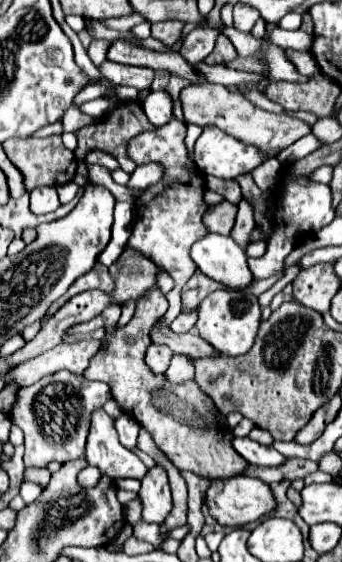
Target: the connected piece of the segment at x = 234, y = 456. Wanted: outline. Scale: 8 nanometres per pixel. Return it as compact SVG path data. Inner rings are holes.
M155 287L147 299L139 299L135 317L125 327L115 329L113 335L105 335L105 351L97 351L95 359L91 359L91 367L85 371L85 377L107 383L123 413L151 433L157 447L177 469L191 471L207 479L239 475L247 469L247 461L231 447L233 433L221 431L221 419L215 413L215 403L211 397L205 395L195 381L175 385L165 381L165 375L155 375L145 365L149 329L161 315L167 313L167 307L169 303L159 287Z

